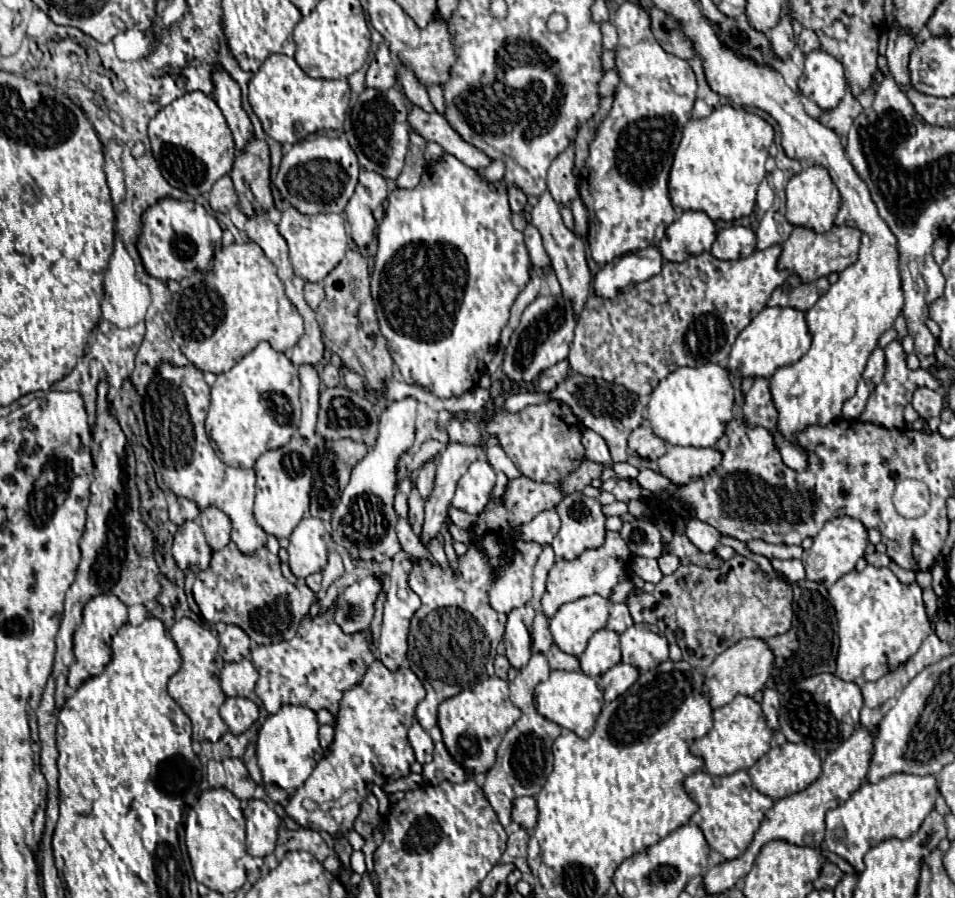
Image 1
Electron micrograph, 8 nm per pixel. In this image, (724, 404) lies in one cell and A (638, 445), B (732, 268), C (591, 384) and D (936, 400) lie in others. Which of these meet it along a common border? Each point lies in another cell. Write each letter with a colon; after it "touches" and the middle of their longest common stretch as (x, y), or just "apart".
A: touches (656, 435)
B: touches (676, 369)
C: touches (644, 410)
D: apart

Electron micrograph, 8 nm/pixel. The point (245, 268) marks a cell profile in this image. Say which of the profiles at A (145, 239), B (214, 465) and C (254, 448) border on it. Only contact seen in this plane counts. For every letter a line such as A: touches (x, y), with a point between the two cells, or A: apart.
A: touches (193, 273)
B: touches (196, 367)
C: touches (250, 351)

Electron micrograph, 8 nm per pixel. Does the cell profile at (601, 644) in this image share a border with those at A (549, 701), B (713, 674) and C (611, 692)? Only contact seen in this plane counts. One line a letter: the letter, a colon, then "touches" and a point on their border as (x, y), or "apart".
A: touches (587, 675)
B: apart
C: touches (608, 669)

